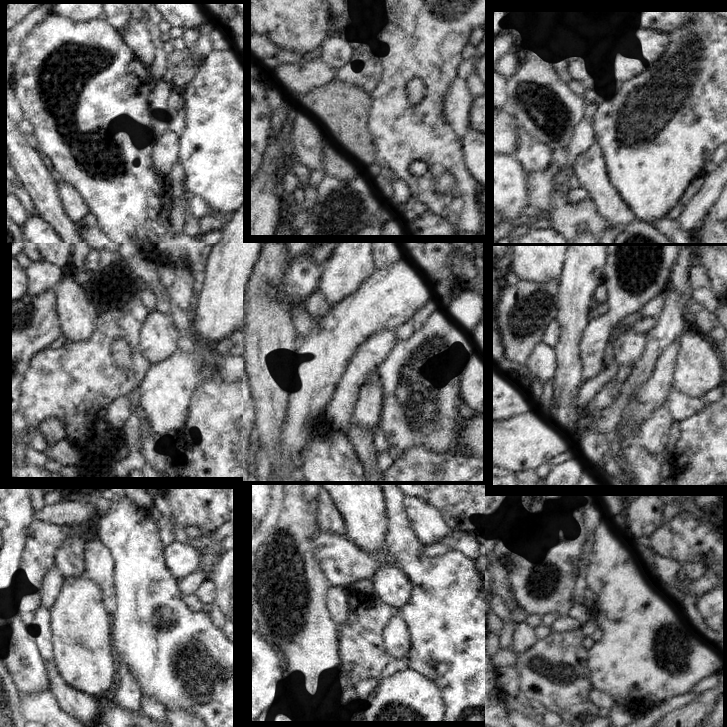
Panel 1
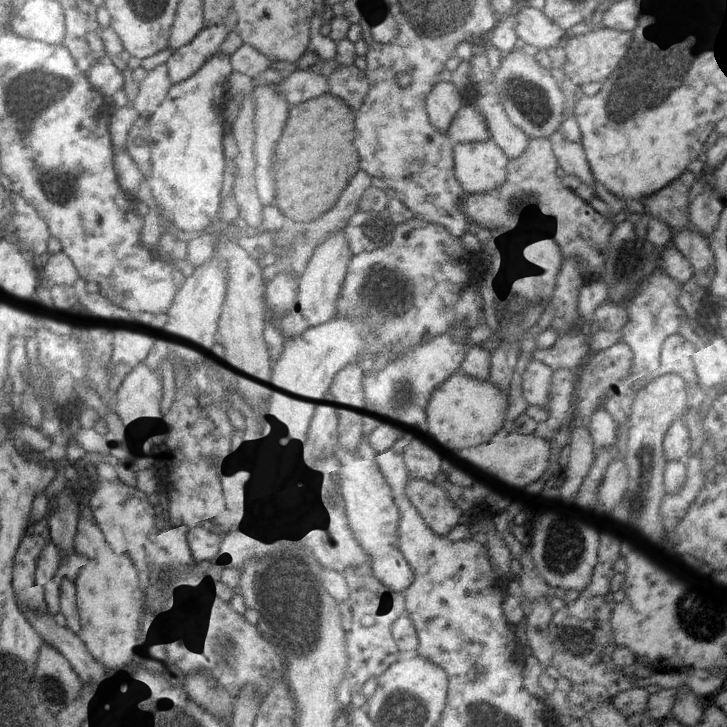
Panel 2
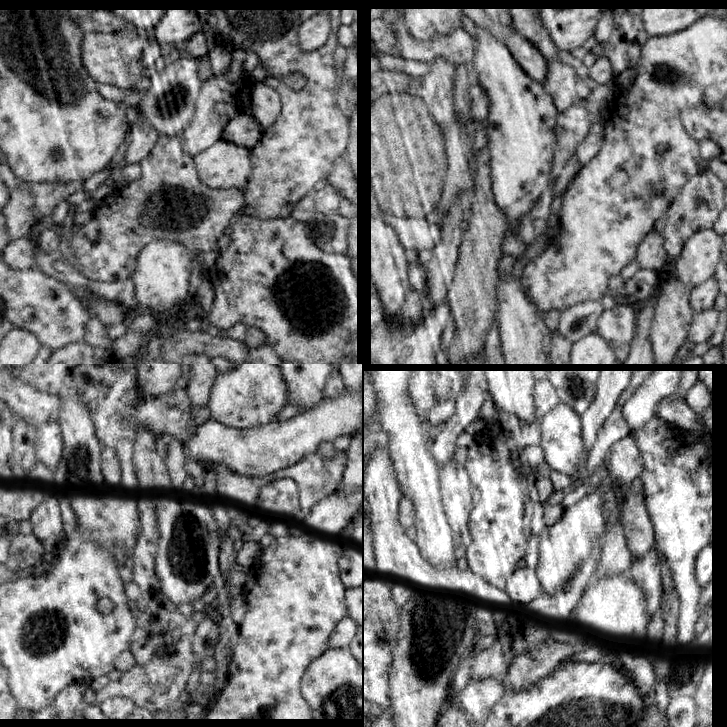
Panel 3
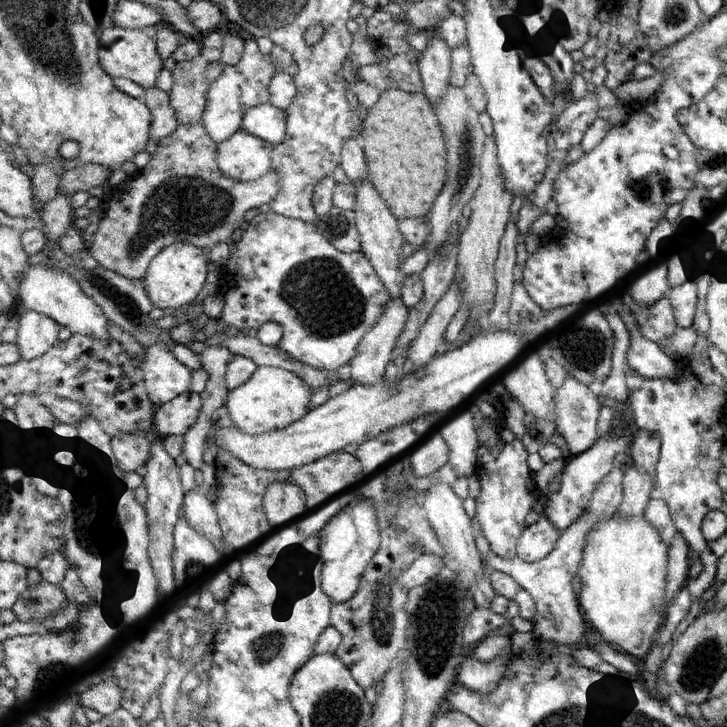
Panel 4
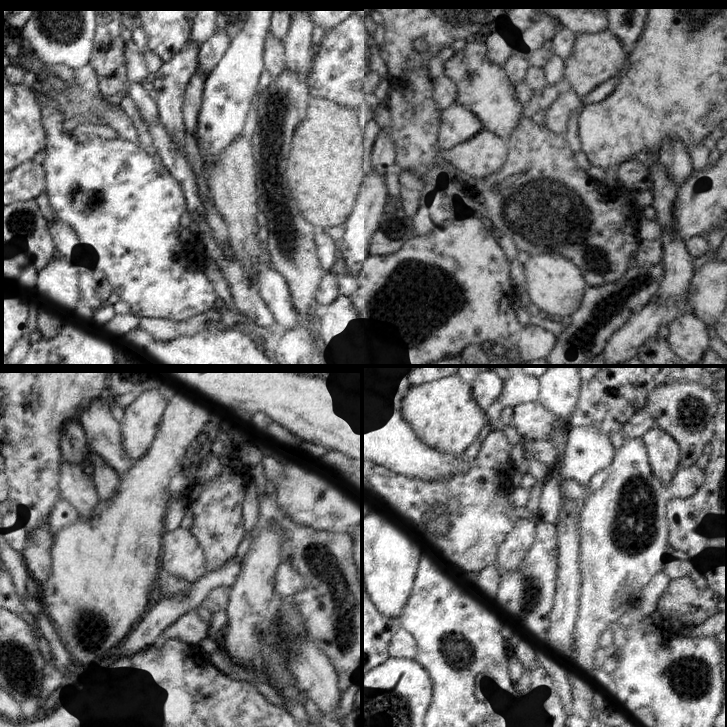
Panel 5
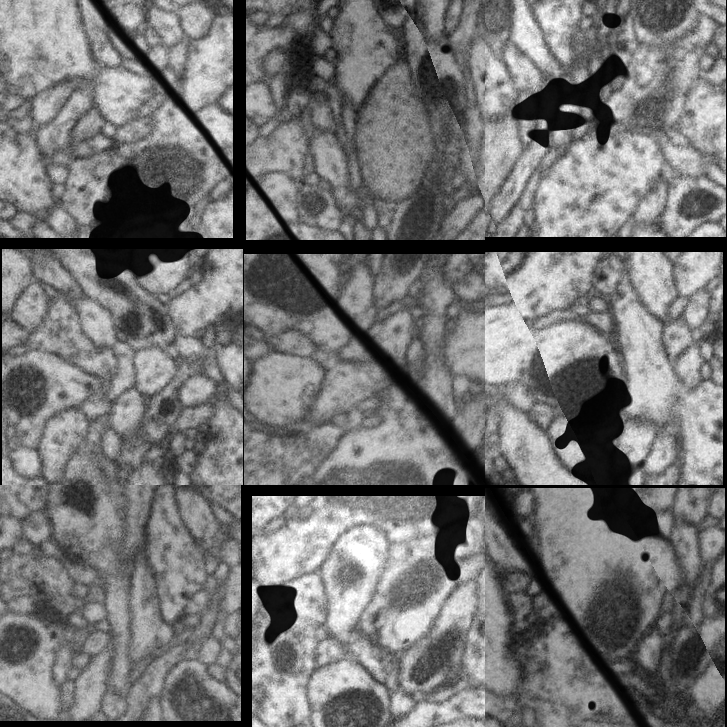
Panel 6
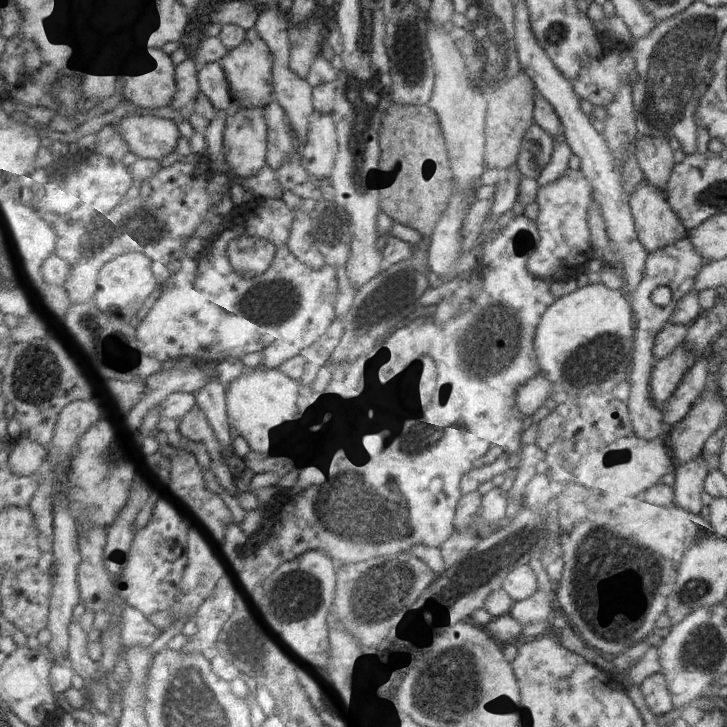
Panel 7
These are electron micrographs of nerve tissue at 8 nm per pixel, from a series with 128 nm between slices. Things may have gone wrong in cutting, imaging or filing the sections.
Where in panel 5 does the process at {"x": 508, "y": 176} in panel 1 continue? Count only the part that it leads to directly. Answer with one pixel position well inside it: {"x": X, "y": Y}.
{"x": 486, "y": 153}

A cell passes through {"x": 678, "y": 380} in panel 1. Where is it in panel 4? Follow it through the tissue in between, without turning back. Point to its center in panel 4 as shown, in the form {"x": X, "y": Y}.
{"x": 37, "y": 334}

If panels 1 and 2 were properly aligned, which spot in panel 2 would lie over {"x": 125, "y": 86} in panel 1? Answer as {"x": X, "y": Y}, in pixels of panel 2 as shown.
{"x": 86, "y": 115}

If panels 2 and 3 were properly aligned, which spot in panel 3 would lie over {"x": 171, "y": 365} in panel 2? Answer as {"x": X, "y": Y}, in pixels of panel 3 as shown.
{"x": 528, "y": 392}

